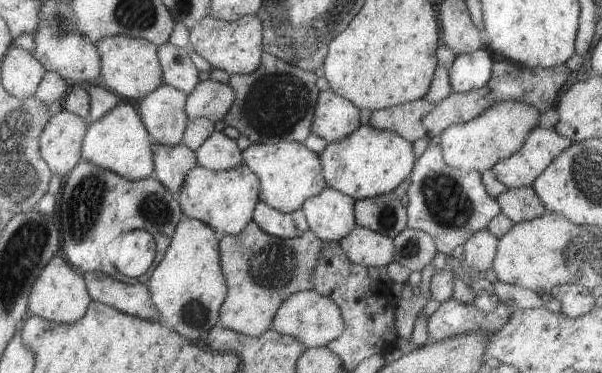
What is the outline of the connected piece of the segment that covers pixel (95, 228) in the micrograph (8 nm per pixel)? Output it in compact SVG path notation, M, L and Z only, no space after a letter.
M79 160L64 179L67 181L59 201L59 217L61 217L59 223L63 241L59 249L61 256L81 274L101 272L123 283L145 283L149 279L149 273L129 279L105 260L105 253L109 251L108 243L121 233L145 230L153 236L156 243L155 265L157 265L170 244L175 226L186 218L176 195L163 187L155 177L126 180L83 160Z

